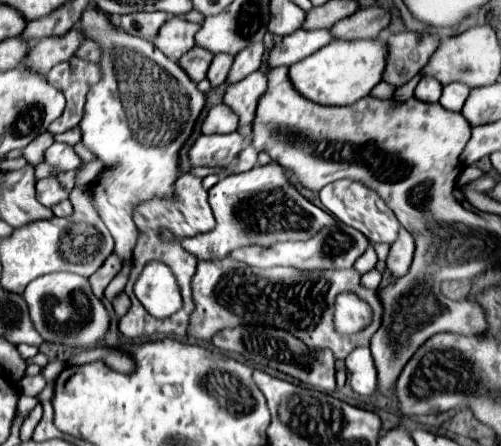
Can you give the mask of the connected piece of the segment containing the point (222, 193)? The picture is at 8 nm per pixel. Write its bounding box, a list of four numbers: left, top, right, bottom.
[182,162,334,260]

